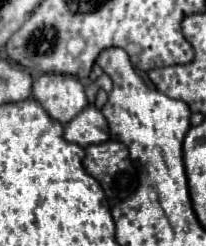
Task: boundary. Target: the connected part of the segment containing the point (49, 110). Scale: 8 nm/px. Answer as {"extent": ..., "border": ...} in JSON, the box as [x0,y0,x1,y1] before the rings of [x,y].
{"extent":[33,73,89,123],"border":[[[45,73],[35,79],[33,99],[39,101],[45,113],[59,123],[69,123],[83,107],[89,105],[81,81],[59,73]]]}

